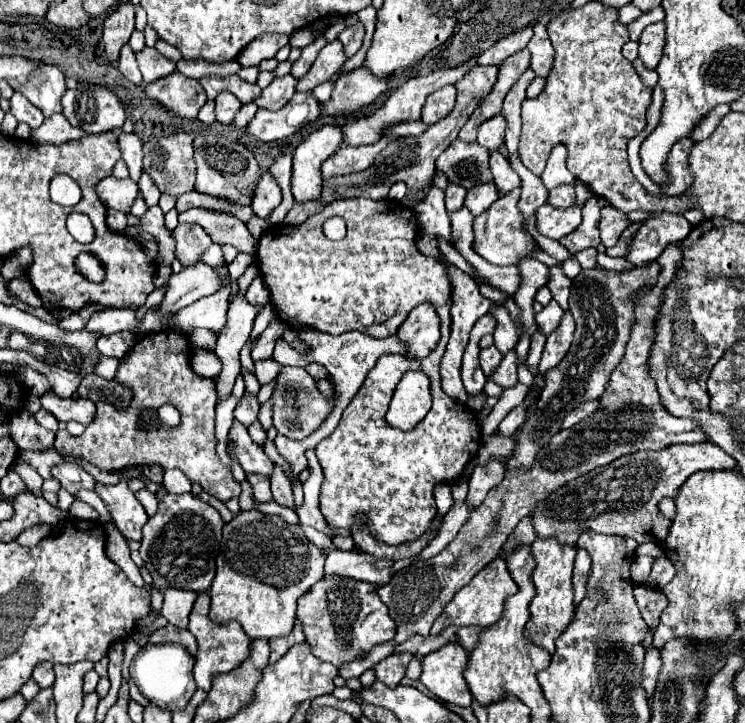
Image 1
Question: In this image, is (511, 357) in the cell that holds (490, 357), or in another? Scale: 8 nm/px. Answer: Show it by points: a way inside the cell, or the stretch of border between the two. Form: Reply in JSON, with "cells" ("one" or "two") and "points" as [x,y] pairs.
{"cells":"two","points":[[489,379],[490,373],[493,373],[493,370],[497,369],[497,366],[501,363],[502,355]]}

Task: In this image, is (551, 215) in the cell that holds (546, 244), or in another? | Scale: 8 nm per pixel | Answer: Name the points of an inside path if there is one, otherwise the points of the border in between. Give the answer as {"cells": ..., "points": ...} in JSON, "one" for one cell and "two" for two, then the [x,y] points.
{"cells":"two","points":[[535,213],[535,228],[537,232],[539,232],[539,234],[542,234],[543,236],[559,241]]}

